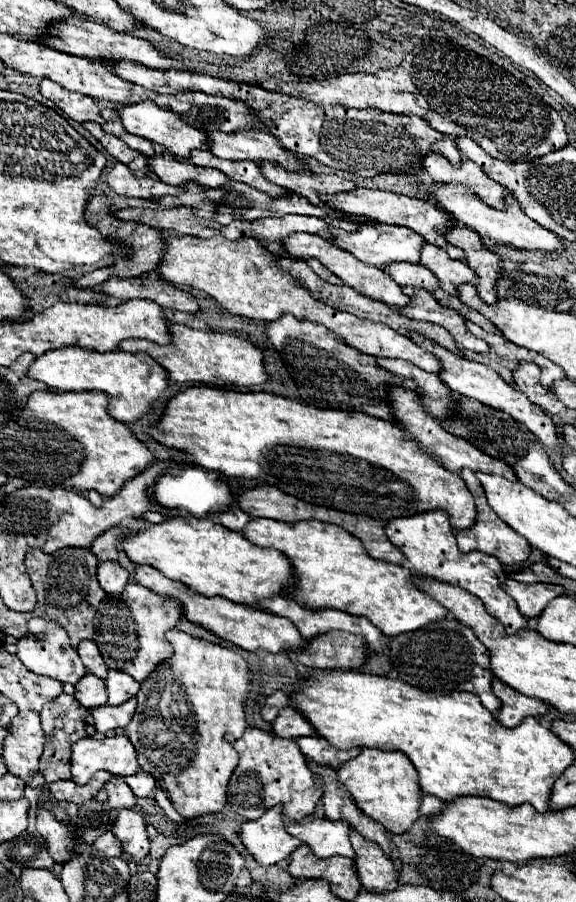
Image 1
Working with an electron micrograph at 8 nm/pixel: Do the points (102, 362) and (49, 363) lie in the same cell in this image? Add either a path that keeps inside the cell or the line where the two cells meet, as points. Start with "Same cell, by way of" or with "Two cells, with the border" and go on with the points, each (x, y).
Same cell, by way of (76, 356)

